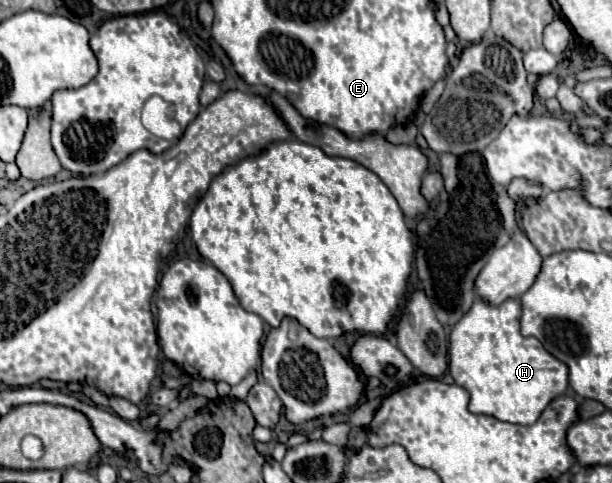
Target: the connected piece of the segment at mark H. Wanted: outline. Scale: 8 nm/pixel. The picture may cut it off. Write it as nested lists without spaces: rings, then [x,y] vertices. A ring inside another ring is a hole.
[[[478,298],[472,308],[452,326],[450,332],[450,374],[454,382],[468,390],[470,406],[474,414],[494,416],[496,420],[510,424],[534,424],[548,402],[568,390],[568,366],[548,354],[538,338],[526,338],[520,334],[520,316],[522,306],[518,298],[504,300],[494,306]]]

